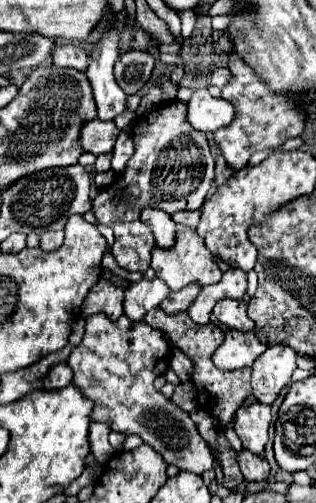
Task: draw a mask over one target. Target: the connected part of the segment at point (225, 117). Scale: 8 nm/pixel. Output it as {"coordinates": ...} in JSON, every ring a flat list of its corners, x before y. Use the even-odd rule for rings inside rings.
{"coordinates":[[196,89,188,101,188,121,194,129,214,133,232,123,234,107,222,97,212,97,208,89]]}

